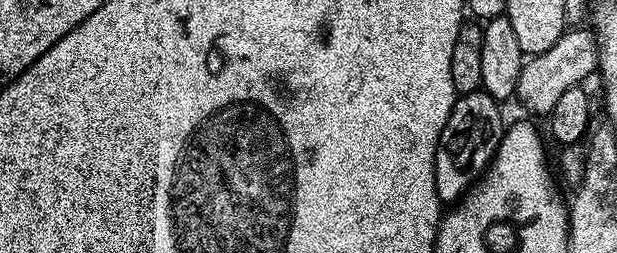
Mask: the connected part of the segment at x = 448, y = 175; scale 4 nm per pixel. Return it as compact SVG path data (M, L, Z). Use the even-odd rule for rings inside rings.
M482 89L459 95L452 102L449 121L439 134L435 154L435 188L440 204L451 205L462 199L491 166L505 130L499 107L496 99Z

